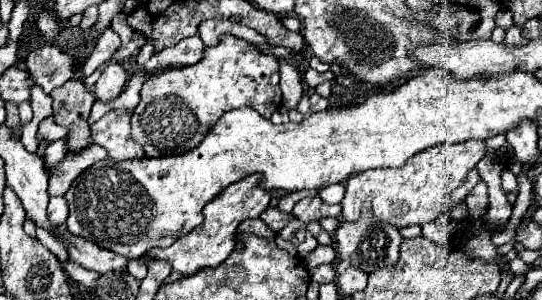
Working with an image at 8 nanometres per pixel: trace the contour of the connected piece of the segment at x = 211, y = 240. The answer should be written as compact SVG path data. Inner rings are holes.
M250 175L250 177L242 179L242 181L232 183L230 187L226 187L216 199L212 199L204 207L204 223L202 225L198 225L190 233L178 237L166 249L154 247L142 259L144 261L162 259L172 267L172 271L178 271L184 277L196 273L202 267L218 267L234 249L234 233L236 233L240 221L244 221L248 217L258 217L270 203L268 191L260 191L260 187L256 187L256 179L260 179L260 175Z

